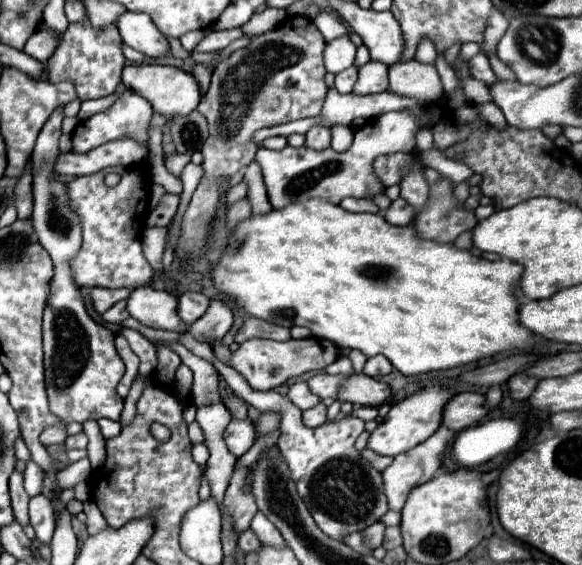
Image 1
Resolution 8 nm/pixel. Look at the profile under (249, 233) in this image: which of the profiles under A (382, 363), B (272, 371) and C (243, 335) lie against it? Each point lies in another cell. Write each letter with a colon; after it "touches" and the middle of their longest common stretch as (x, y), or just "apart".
A: touches (384, 356)
B: touches (327, 340)
C: touches (268, 321)

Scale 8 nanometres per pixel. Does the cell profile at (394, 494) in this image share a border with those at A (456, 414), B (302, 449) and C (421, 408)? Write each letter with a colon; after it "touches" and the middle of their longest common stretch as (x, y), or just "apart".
A: touches (448, 428)
B: touches (382, 491)
C: touches (417, 444)

